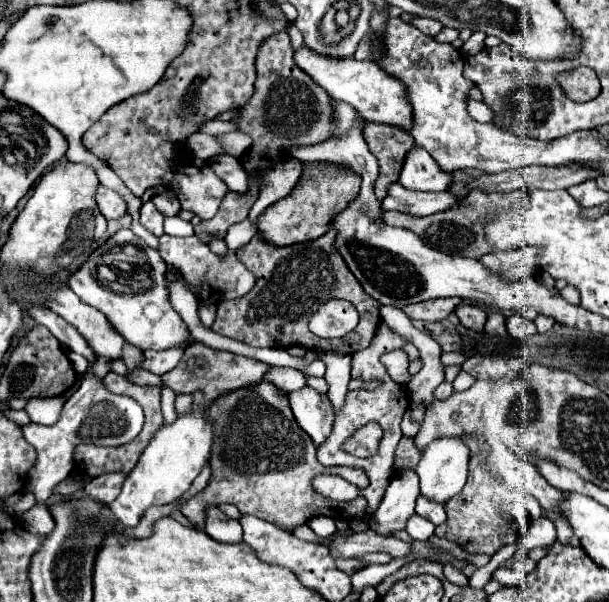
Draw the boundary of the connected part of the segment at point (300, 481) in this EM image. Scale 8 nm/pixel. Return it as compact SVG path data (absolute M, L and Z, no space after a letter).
M254 384L254 388L240 388L238 392L218 398L208 408L206 420L214 430L210 450L212 476L202 492L194 494L180 506L180 512L190 520L192 528L204 530L206 510L220 504L234 504L242 514L258 516L288 532L306 524L314 516L330 516L342 522L368 516L364 498L334 502L318 496L310 488L310 480L322 472L336 472L356 486L368 486L368 476L362 468L324 468L318 464L314 442L294 420L288 398L280 396L280 390L274 384Z

